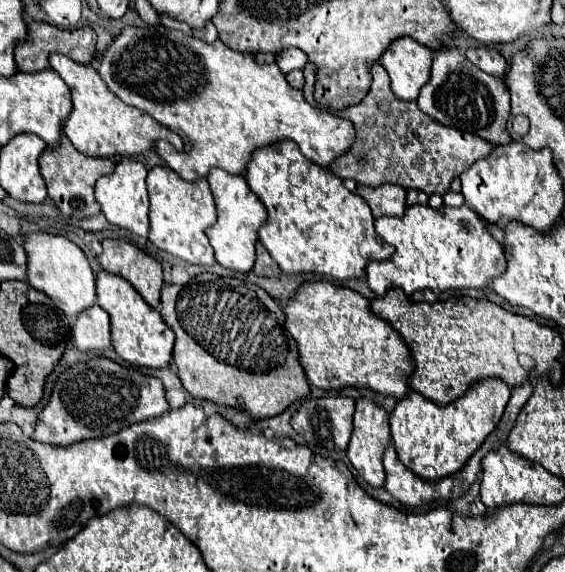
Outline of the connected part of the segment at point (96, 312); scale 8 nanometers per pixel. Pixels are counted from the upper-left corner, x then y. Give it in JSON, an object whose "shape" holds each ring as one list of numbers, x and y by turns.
{"shape":[[93,305,85,313,81,313,77,323,73,325,73,345,83,353,91,353,91,349,113,349,109,313,99,305]]}

